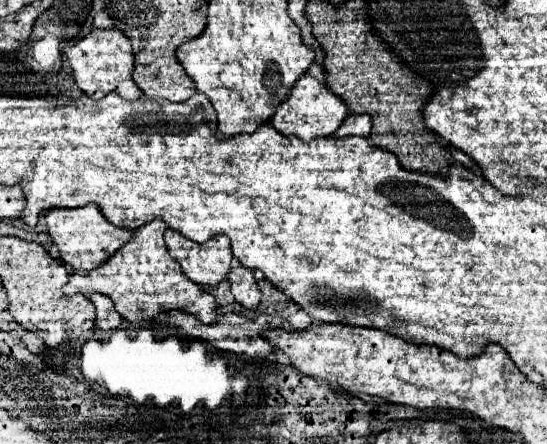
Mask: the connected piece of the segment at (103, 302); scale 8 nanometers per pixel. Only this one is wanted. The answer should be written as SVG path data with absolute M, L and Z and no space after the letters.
M93 293L89 297L95 305L95 325L99 329L117 329L121 327L123 319L121 315L115 311L115 305L111 303L111 299L107 295L101 295L101 293Z

